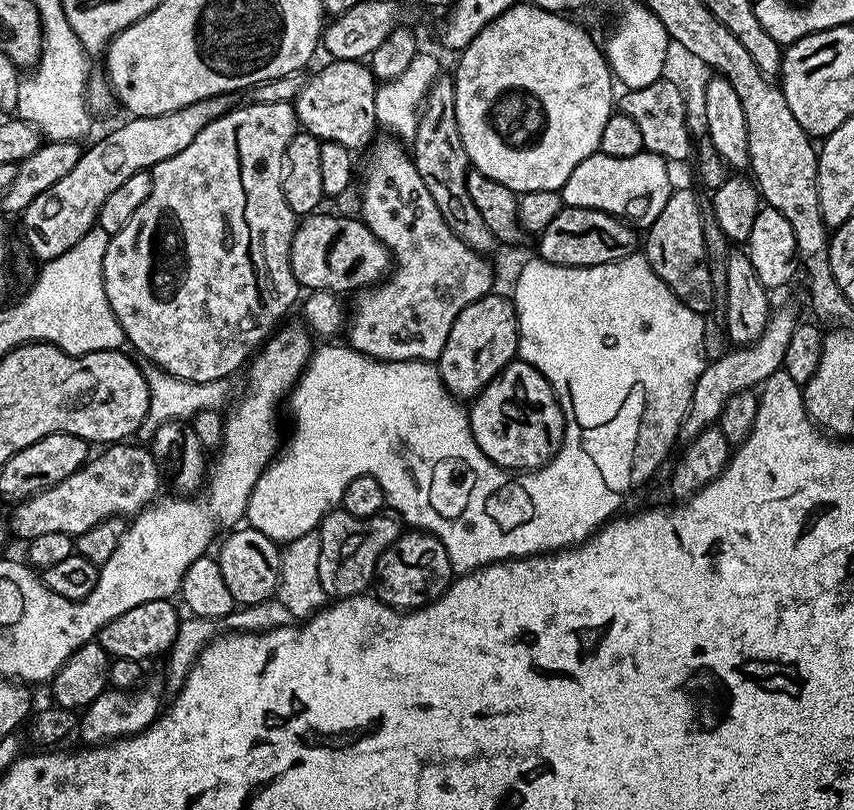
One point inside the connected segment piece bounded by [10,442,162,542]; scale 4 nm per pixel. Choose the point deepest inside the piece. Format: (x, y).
(123, 481)

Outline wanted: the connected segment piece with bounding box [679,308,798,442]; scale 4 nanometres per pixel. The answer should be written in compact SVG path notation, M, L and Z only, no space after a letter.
M780 308L769 315L766 330L753 344L733 347L733 352L724 352L717 360L709 359L704 365L698 382L692 388L692 397L684 421L680 424L679 439L687 442L693 440L702 430L713 427L722 414L722 406L738 392L756 390L770 378L770 374L781 371L786 358L786 345L794 334L798 317L792 308Z

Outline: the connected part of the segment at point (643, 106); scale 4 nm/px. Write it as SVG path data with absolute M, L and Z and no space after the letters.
M663 78L649 79L641 88L630 88L618 100L619 111L634 118L642 133L642 142L647 151L658 154L663 160L675 162L693 155L694 137L688 132L686 106L683 94L674 83Z

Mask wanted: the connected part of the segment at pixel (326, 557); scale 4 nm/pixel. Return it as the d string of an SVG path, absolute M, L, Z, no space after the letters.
M343 510L327 512L320 520L318 529L321 542L318 579L326 596L343 598L367 593L376 574L378 558L399 538L401 531L401 521L392 514L354 518Z

